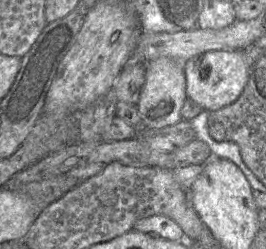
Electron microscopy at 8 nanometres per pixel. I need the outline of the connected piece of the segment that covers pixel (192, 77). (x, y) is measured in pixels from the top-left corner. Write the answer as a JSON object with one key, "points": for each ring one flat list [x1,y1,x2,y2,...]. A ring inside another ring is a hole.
{"points":[[244,50,209,51,187,60,183,64,186,95,204,111,215,111,234,103,248,82,248,66]]}

